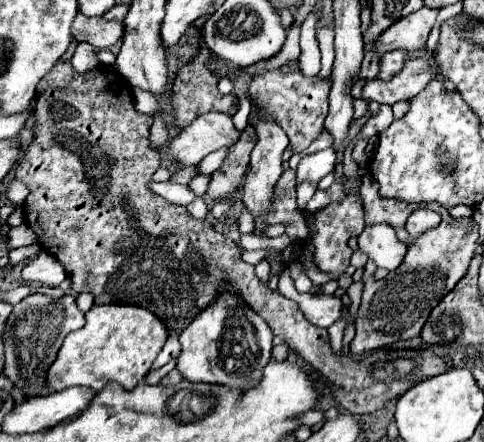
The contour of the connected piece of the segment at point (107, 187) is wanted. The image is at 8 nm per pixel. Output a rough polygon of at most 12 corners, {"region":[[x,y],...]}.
{"region":[[62,59],[16,167],[76,293],[170,333],[222,285],[352,415],[448,371],[428,349],[334,355],[238,243],[146,187],[152,115]]}

